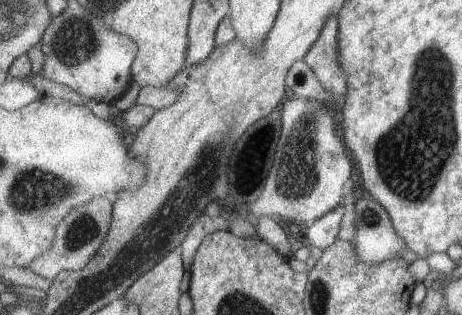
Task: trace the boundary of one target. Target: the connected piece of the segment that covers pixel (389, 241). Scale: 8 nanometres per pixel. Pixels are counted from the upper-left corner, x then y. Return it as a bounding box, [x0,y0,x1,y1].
[355,198,408,267]

